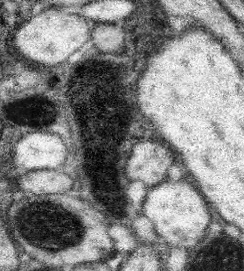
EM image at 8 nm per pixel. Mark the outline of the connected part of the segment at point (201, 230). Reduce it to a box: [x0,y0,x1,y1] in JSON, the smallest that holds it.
[140,179,210,251]

